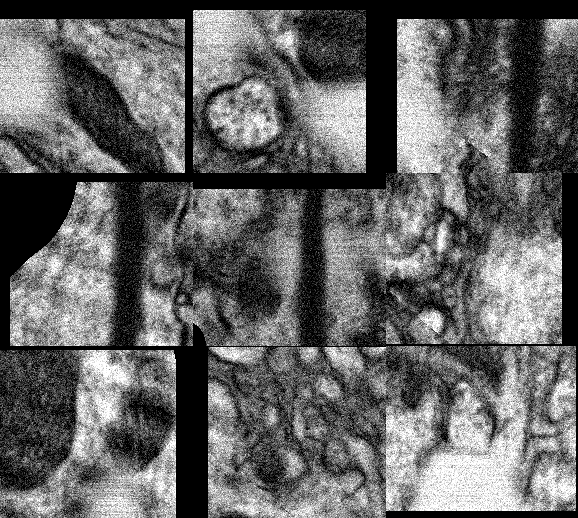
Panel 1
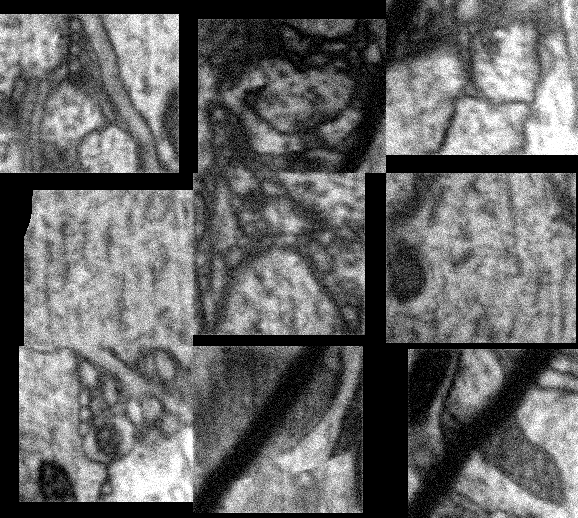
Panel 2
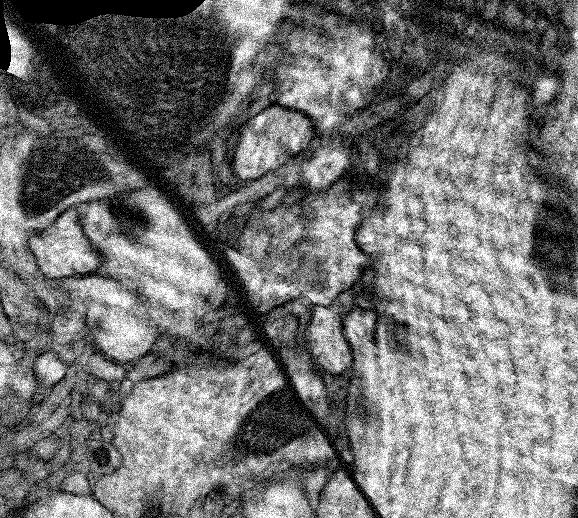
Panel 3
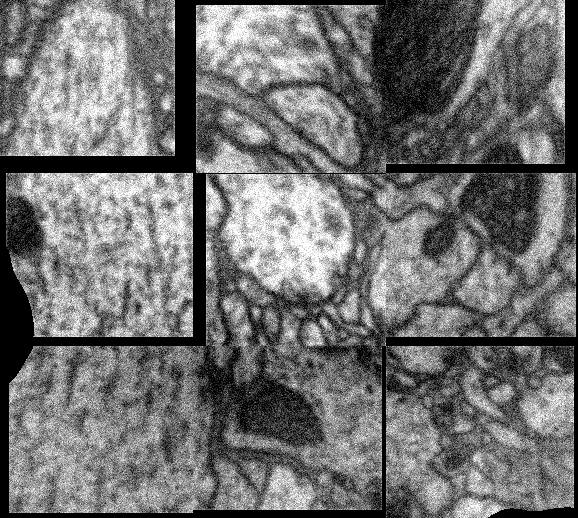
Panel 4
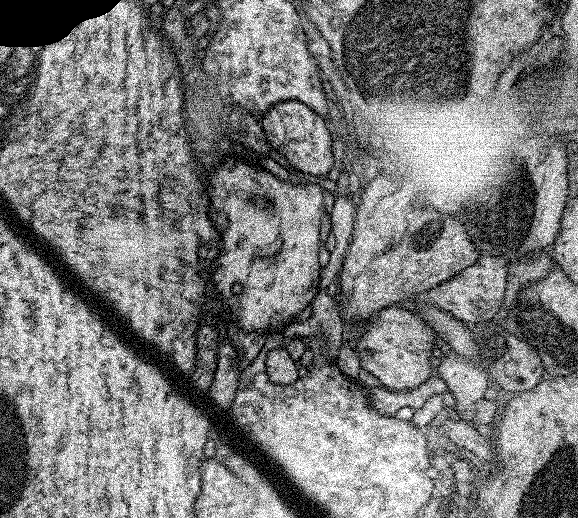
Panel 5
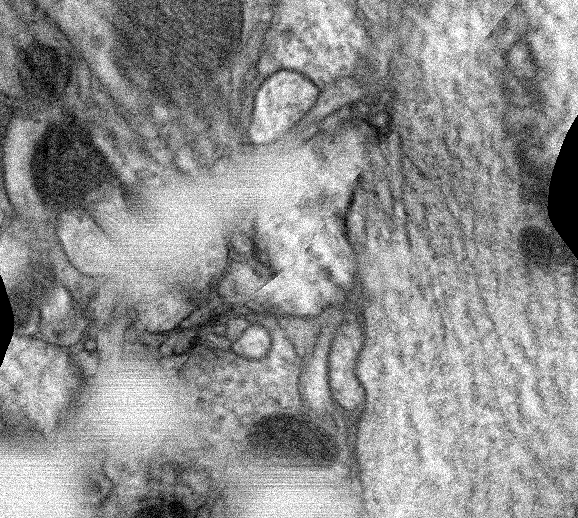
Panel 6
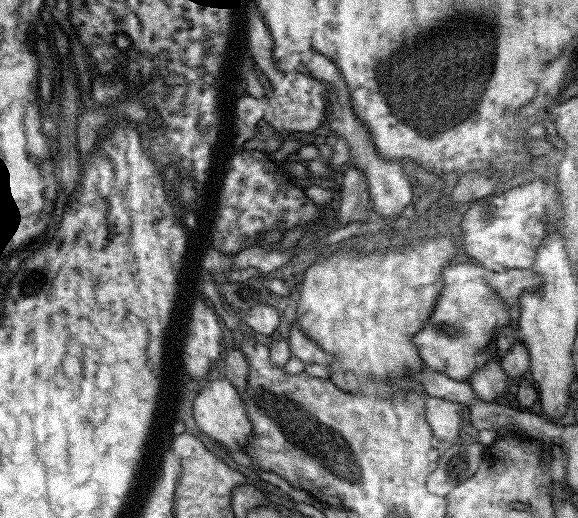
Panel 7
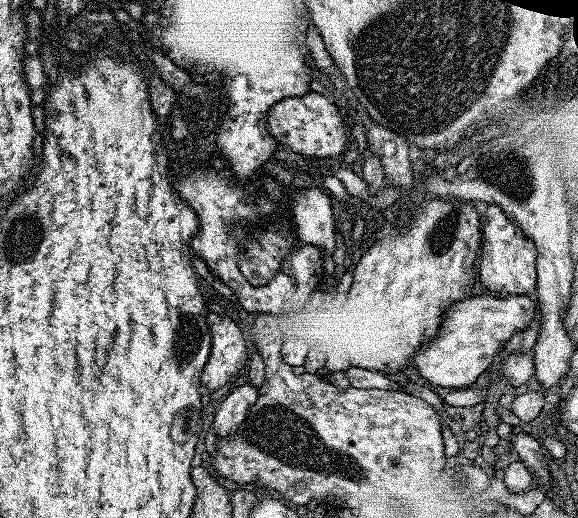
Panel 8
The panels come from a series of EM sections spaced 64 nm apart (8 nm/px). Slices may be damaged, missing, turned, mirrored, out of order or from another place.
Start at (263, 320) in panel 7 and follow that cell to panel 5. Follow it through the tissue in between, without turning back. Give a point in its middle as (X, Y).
(281, 370)

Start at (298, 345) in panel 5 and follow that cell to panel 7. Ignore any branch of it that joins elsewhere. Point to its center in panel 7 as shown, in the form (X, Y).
(281, 350)

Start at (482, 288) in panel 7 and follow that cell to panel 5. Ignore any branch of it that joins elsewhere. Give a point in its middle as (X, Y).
(395, 345)

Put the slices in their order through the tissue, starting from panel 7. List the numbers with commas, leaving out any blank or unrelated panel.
7, 2, 1, 8, 3, 4, 6, 5

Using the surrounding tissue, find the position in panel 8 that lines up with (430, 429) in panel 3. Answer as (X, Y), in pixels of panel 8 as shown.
(130, 438)

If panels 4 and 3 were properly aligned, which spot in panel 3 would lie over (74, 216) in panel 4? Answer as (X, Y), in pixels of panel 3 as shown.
(494, 226)

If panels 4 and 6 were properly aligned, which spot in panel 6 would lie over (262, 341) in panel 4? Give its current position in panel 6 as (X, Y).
(317, 368)

